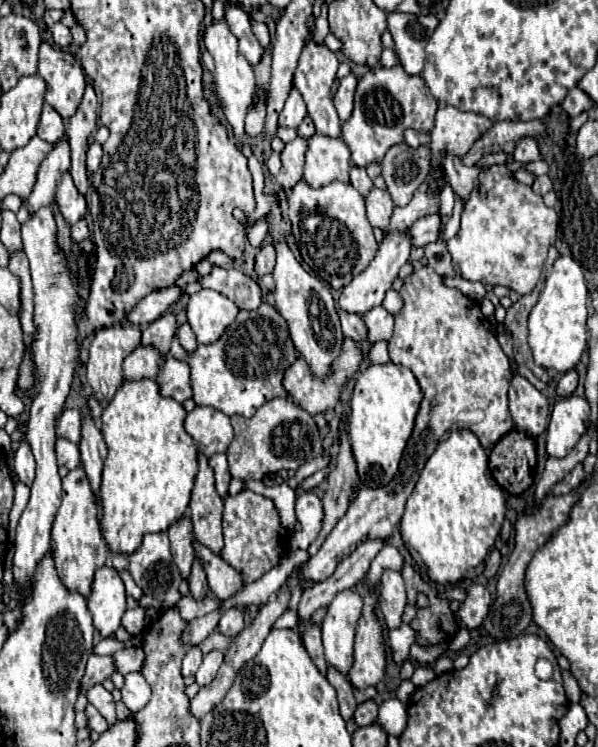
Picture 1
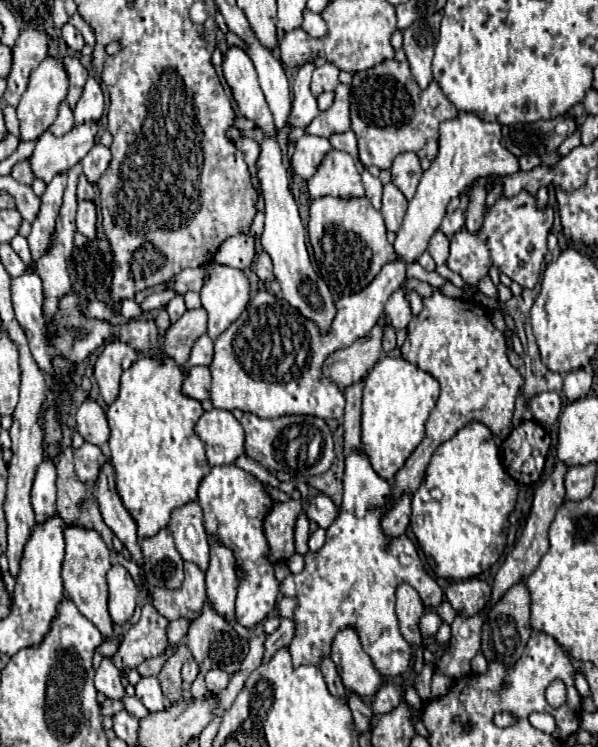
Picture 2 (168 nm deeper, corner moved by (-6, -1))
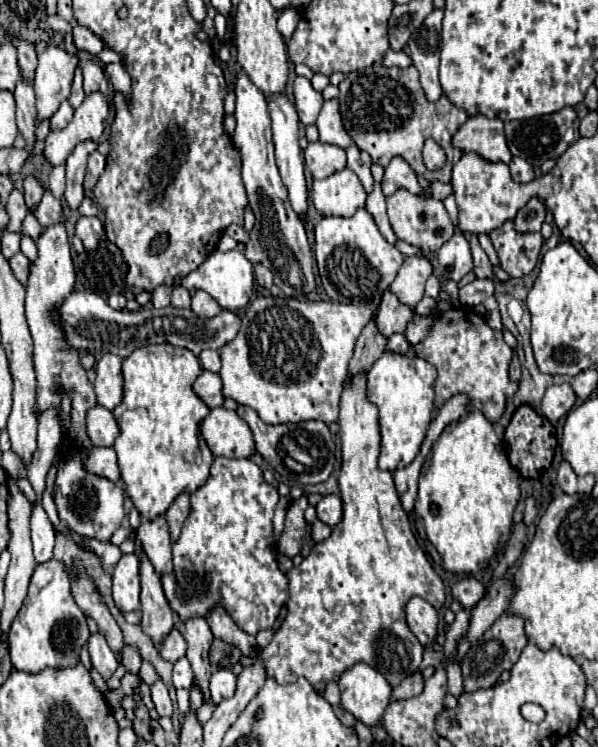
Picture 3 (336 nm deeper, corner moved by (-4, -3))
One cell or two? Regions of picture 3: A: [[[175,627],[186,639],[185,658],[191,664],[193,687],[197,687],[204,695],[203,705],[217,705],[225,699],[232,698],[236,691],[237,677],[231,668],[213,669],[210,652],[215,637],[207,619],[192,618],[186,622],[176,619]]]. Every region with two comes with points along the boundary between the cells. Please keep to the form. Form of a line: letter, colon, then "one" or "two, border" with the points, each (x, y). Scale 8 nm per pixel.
A: two, border (214, 670), (210, 674), (208, 682), (208, 690), (213, 702)

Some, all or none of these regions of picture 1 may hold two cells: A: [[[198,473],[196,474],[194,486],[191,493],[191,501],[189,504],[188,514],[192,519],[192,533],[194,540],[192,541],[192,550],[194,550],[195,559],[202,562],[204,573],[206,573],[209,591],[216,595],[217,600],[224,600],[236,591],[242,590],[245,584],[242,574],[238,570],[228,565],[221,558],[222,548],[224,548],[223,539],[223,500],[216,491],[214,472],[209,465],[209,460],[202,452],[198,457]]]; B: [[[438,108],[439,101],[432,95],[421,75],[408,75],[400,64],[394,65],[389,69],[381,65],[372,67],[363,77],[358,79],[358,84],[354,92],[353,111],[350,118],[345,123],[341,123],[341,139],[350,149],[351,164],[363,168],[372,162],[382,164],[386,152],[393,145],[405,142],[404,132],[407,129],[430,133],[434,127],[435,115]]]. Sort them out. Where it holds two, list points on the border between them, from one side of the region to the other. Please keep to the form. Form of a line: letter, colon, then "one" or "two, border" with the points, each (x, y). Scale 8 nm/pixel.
A: two, border (194, 540), (197, 539), (220, 556)
B: one

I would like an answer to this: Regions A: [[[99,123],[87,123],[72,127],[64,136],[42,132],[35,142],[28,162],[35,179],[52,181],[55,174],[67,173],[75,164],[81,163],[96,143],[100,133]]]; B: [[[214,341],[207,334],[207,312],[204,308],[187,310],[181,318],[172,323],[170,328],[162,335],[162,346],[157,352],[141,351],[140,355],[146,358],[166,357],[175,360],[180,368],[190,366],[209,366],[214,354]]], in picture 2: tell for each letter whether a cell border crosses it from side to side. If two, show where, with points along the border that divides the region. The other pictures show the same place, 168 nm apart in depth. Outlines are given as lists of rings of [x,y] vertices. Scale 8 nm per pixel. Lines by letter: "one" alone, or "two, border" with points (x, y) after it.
A: one
B: two, border (206, 333), (204, 332), (191, 346), (186, 362), (187, 366)

